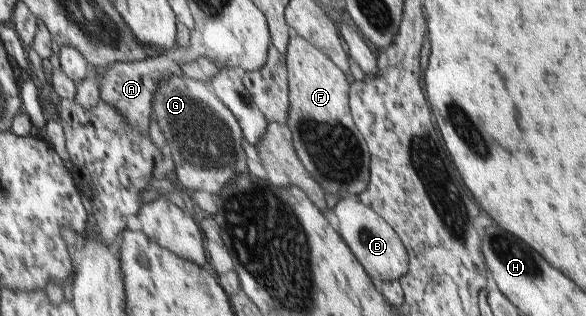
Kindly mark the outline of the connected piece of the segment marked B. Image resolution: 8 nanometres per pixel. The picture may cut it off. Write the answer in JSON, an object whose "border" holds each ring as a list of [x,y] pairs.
{"border":[[[356,196],[338,200],[333,210],[338,219],[340,235],[343,236],[352,253],[356,253],[356,259],[360,259],[364,267],[368,267],[368,275],[372,275],[378,281],[396,281],[398,277],[407,273],[408,258],[404,246],[390,225],[376,212],[356,201]]]}

